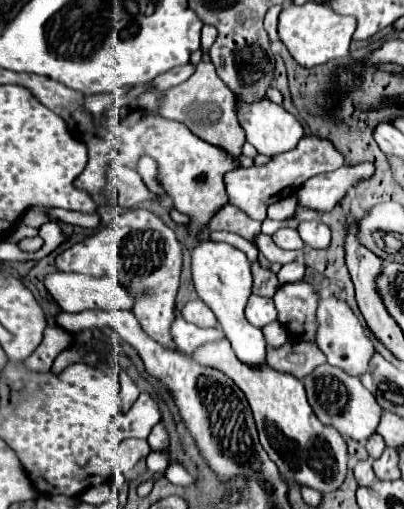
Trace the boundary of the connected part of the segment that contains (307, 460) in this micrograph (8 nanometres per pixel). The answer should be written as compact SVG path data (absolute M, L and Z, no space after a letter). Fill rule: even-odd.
M226 339L206 343L204 347L200 347L200 351L196 351L192 359L204 363L206 367L224 371L244 391L258 425L260 443L286 481L296 481L298 485L316 489L320 493L332 493L344 483L348 473L346 441L338 431L324 427L324 423L320 423L320 419L314 415L312 407L306 401L306 391L300 379L270 371L268 365L260 367L260 371L244 367L244 363L236 359Z

